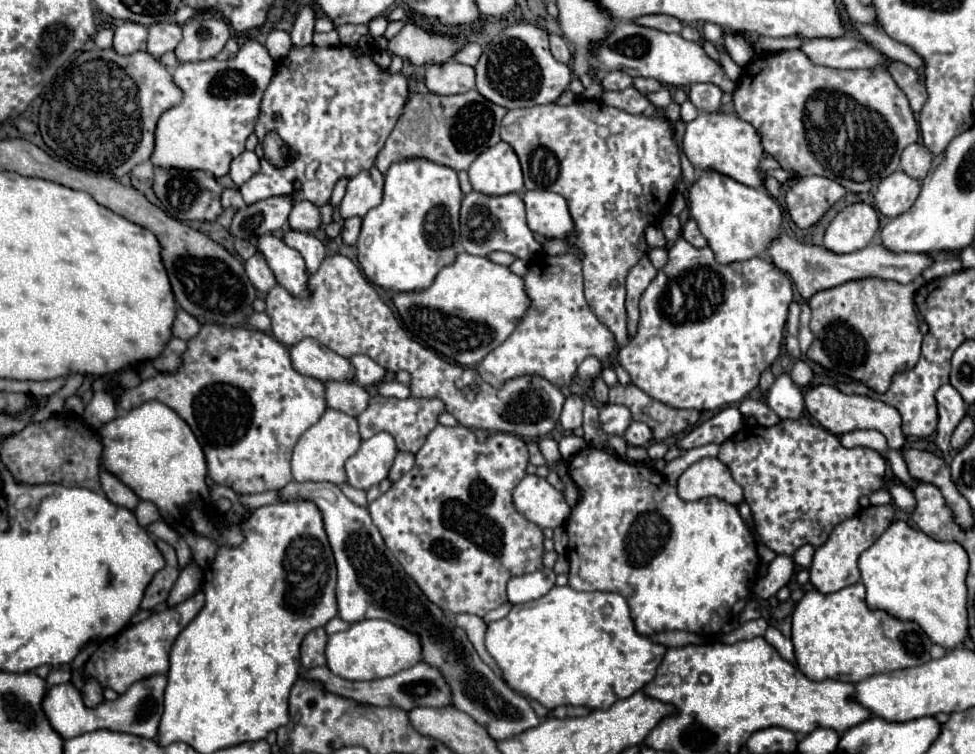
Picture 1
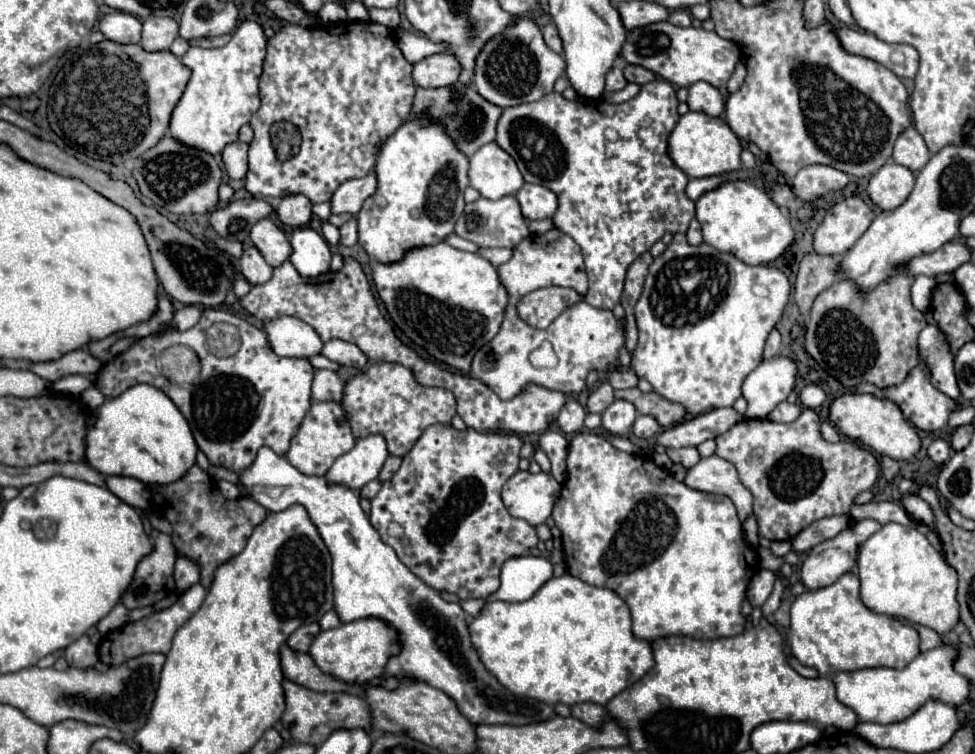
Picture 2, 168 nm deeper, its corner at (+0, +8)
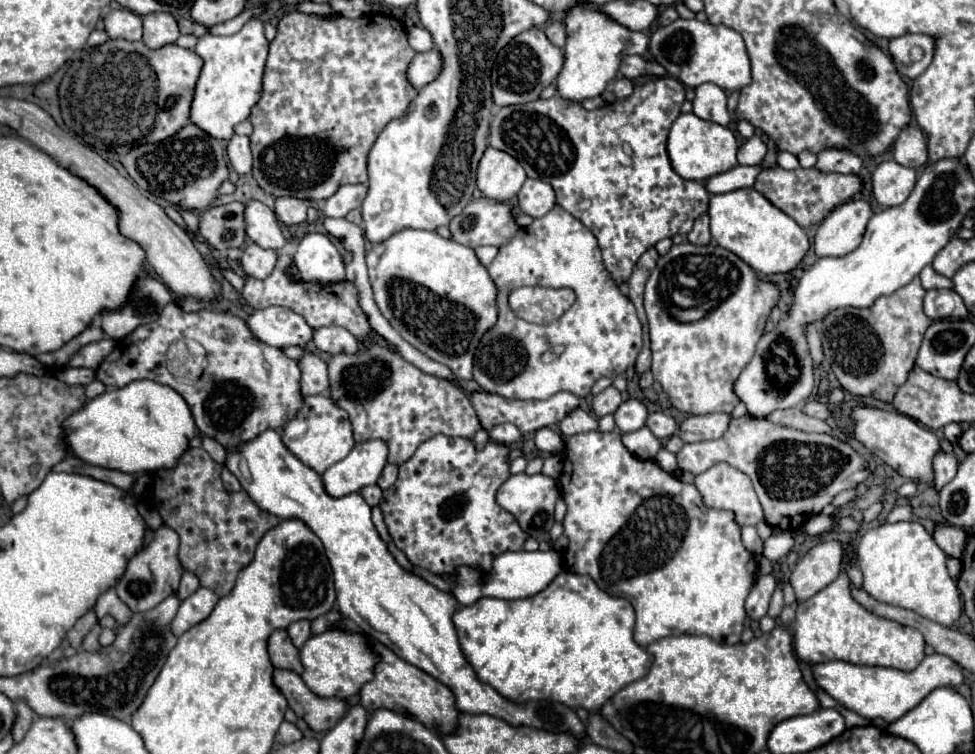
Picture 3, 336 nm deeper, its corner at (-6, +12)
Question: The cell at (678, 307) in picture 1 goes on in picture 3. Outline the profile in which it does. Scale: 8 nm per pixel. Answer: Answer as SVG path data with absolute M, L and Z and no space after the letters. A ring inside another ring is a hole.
M681 243L673 245L667 255L659 257L657 267L651 271L647 285L645 285L645 311L649 321L651 333L651 351L653 351L653 377L663 385L663 391L669 403L689 415L703 415L703 413L731 413L733 407L739 403L733 383L739 377L741 369L751 361L757 341L763 333L765 321L771 309L779 301L779 289L773 283L761 281L755 271L743 263L735 253L711 243L711 245L691 245ZM681 291L693 299L705 299L711 309L699 321L679 321L679 307L673 303L673 293Z

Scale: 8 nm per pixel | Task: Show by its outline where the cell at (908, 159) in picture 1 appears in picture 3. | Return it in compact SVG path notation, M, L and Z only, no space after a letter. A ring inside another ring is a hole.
M907 125L899 133L899 137L893 145L893 159L899 165L911 167L911 169L919 169L927 163L927 141L919 127Z

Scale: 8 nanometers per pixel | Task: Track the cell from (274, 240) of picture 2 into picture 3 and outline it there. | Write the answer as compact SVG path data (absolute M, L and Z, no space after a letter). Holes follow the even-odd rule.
M261 201L245 203L245 231L247 237L259 247L279 251L285 245L285 237L275 219L275 213Z

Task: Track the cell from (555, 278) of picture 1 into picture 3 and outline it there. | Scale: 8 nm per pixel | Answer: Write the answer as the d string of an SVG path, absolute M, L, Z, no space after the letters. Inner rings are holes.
M555 205L545 217L533 219L533 223L507 243L499 247L495 259L487 265L489 277L497 287L497 323L481 337L475 349L473 363L473 379L487 393L497 393L507 399L547 399L559 391L575 393L577 397L587 397L591 387L601 377L625 375L627 367L635 363L641 345L643 331L635 307L629 297L621 295L619 285L611 279L609 271L603 265L601 249L597 245L595 235L587 229L579 219L567 213L563 207ZM525 285L543 285L543 287L573 287L577 299L563 317L549 325L535 325L527 321L519 321L507 305L509 291Z

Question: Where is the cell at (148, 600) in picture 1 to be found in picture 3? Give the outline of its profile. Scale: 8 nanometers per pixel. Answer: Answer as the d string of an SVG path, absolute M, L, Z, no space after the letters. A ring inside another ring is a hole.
M161 525L155 531L153 541L147 547L143 547L135 557L131 557L131 561L127 563L127 569L125 569L123 577L115 585L119 599L131 611L153 609L163 599L167 599L169 595L177 593L179 579L183 575L183 567L181 567L181 563L177 559L177 549L179 549L179 535L171 527Z

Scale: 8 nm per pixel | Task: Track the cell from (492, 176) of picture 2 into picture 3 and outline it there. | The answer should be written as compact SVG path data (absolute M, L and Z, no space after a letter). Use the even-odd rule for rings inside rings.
M487 147L477 169L477 189L483 197L507 203L519 193L525 179L525 169L511 155Z

